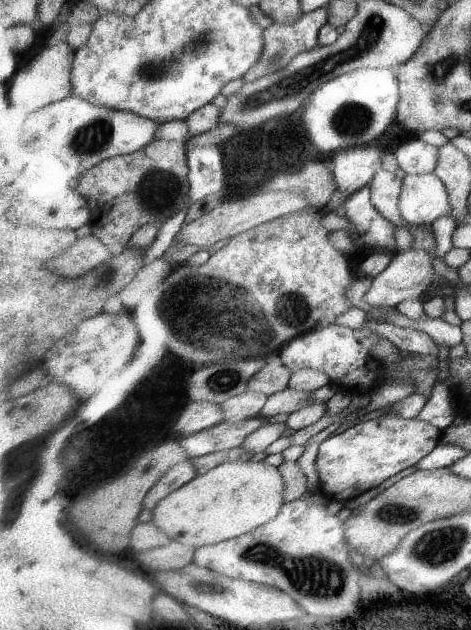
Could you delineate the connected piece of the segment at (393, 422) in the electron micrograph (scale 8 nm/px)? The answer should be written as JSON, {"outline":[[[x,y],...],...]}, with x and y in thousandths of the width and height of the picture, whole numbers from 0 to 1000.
{"outline":[[[843,659],[803,663],[747,675],[720,690],[684,702],[671,743],[682,778],[713,802],[807,771],[837,754],[879,741],[936,705],[938,683],[890,662],[862,665]]]}

